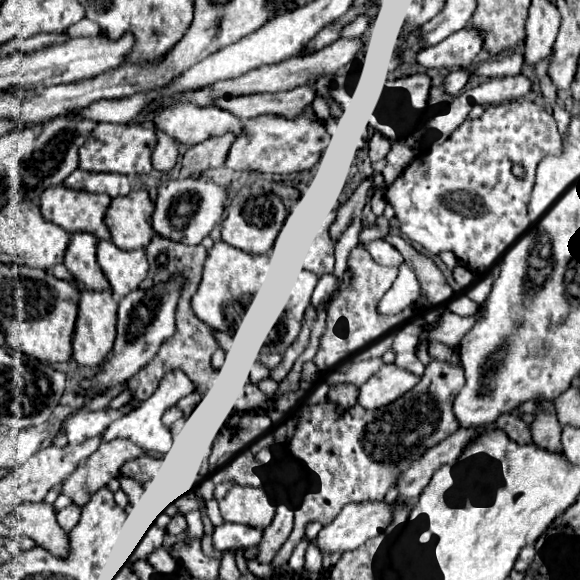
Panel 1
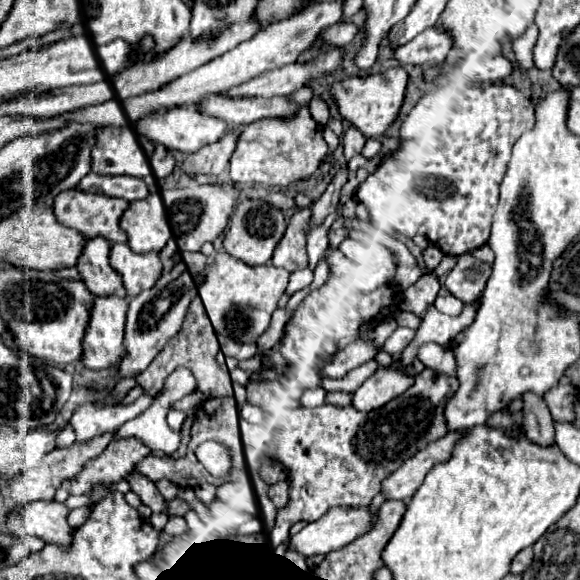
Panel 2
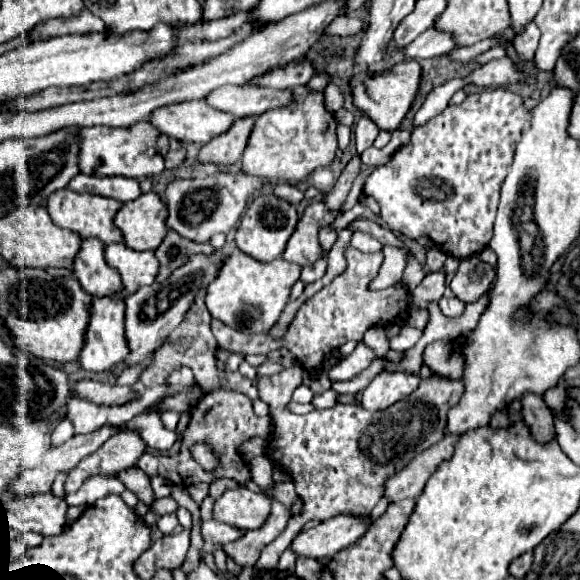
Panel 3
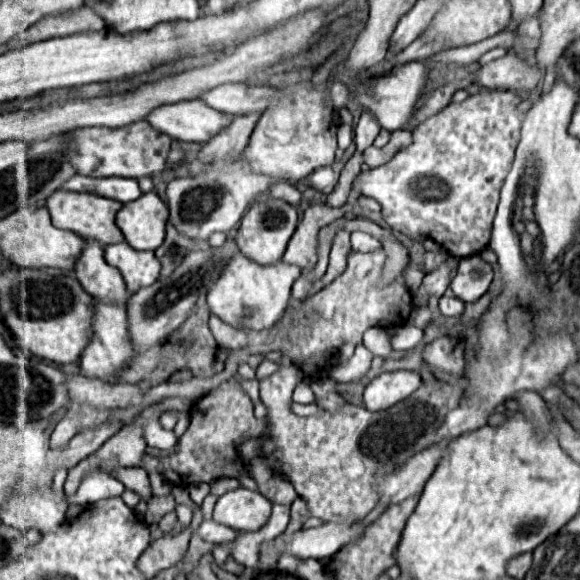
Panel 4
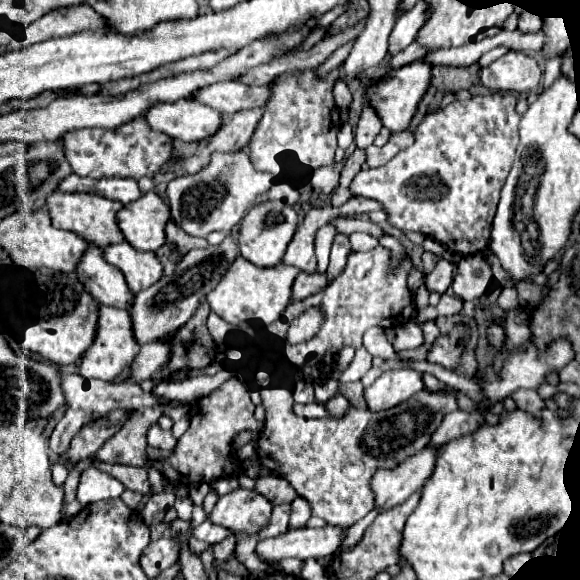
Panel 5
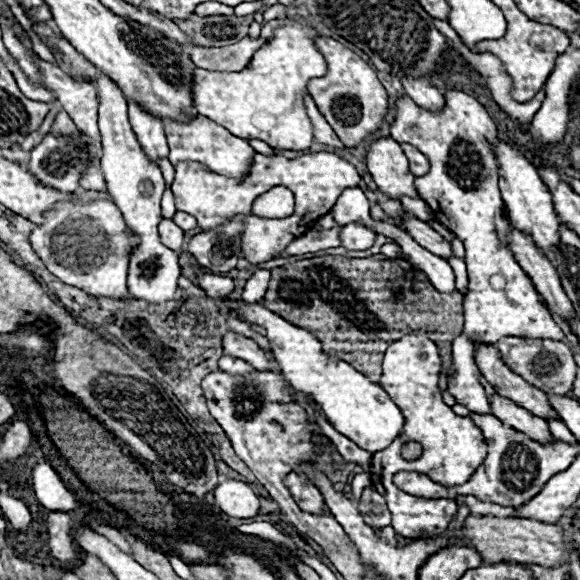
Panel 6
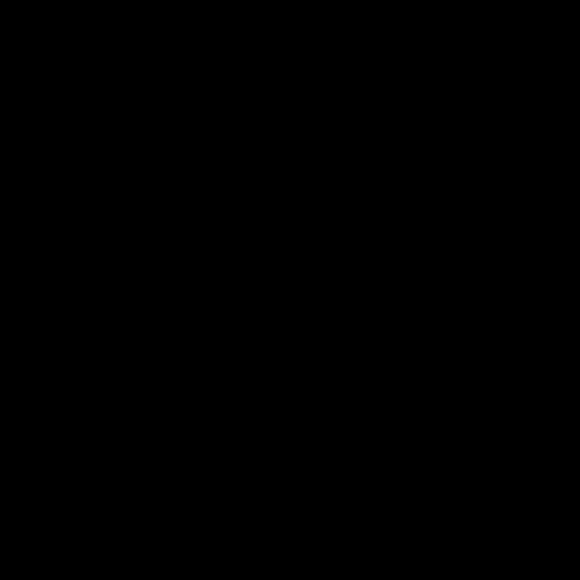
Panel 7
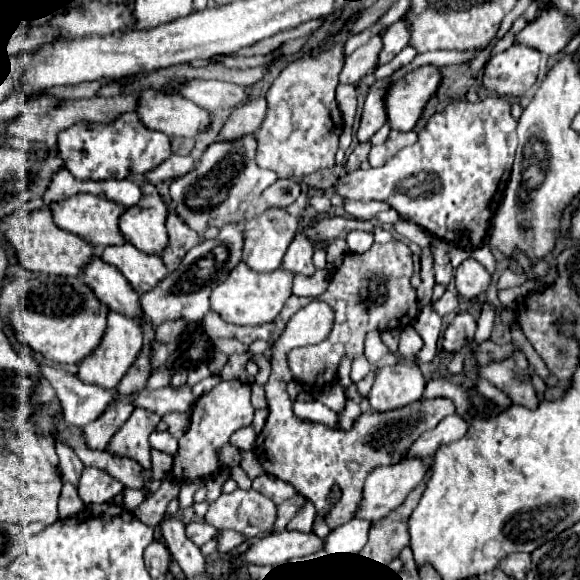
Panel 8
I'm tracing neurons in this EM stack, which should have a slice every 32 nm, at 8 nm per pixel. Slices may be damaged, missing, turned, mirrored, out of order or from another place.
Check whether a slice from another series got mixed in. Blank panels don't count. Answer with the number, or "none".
6

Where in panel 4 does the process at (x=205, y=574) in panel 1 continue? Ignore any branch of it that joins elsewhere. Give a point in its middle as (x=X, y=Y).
(x=168, y=552)

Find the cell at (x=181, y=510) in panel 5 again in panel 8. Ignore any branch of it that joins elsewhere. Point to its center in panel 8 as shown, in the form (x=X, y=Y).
(x=187, y=491)

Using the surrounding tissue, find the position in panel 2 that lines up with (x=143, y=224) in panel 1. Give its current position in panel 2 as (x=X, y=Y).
(x=160, y=227)

